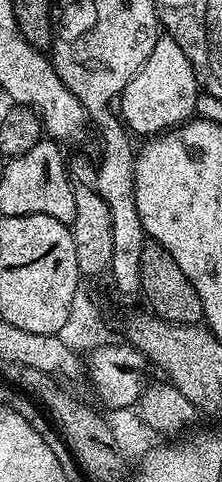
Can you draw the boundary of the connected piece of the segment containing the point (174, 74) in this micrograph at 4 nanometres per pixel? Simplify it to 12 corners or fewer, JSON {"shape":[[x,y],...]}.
{"shape":[[160,36],[119,94],[133,135],[174,130],[202,93],[186,52]]}

